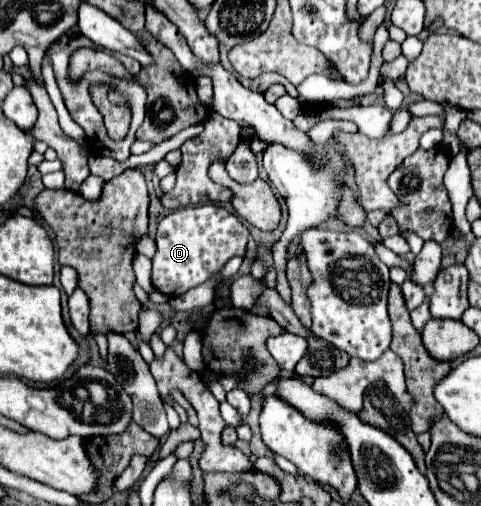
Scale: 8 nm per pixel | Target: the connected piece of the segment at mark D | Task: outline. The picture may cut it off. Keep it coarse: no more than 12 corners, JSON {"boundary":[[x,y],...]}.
{"boundary":[[220,204],[170,212],[152,286],[174,298],[244,256],[246,226]]}

